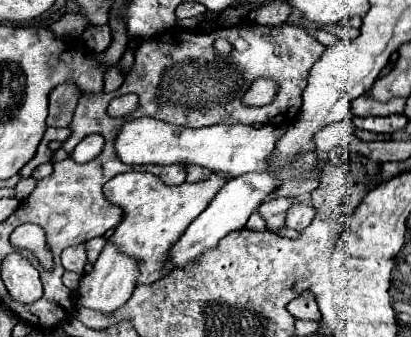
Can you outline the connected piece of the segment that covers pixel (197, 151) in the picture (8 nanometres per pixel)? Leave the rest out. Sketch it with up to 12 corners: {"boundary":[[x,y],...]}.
{"boundary":[[153,117],[121,125],[127,165],[263,169],[283,127],[187,129]]}

